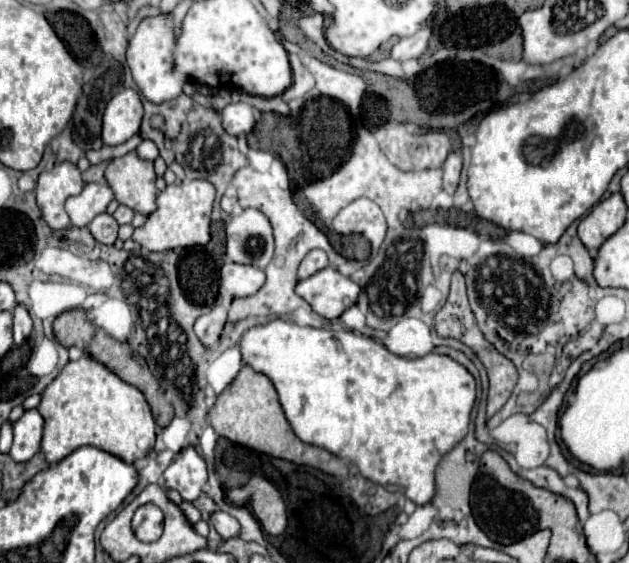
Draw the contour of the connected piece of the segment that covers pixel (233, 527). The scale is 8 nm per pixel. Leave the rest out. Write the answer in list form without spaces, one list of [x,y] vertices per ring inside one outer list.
[[[224,511],[214,513],[210,521],[212,521],[212,525],[216,527],[216,531],[220,533],[222,539],[234,539],[234,537],[240,535],[240,523],[232,515],[228,515]]]

